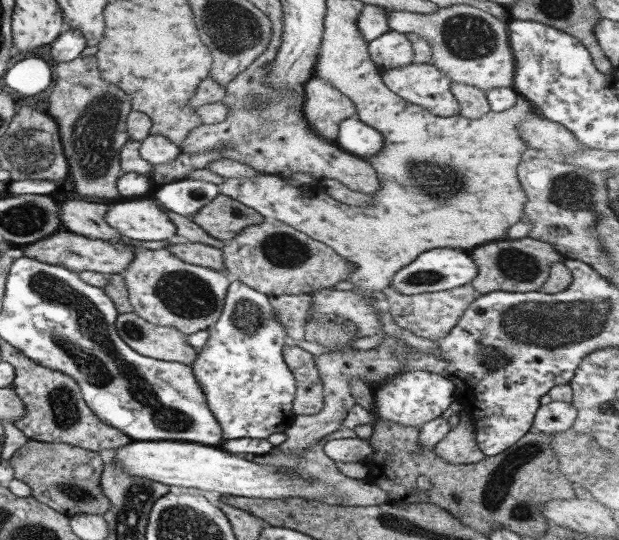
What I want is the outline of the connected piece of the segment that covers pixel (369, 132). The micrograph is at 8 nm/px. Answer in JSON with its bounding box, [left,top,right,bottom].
[335,116,383,159]

